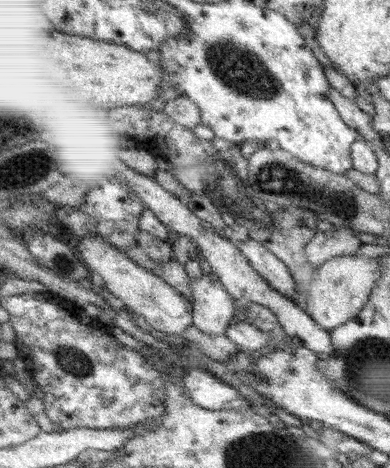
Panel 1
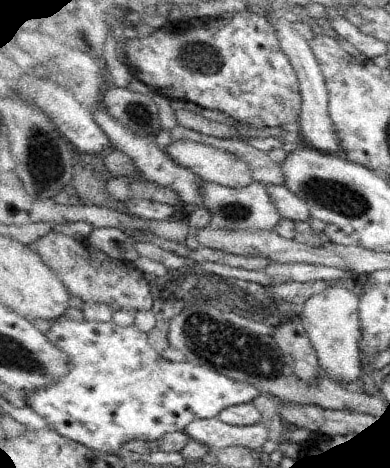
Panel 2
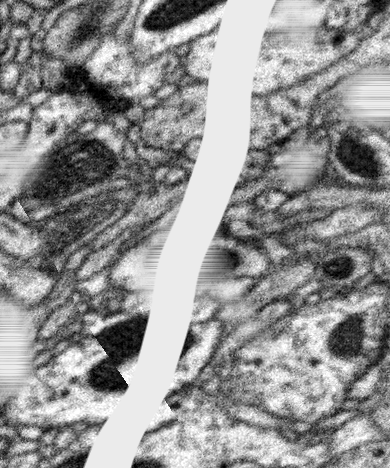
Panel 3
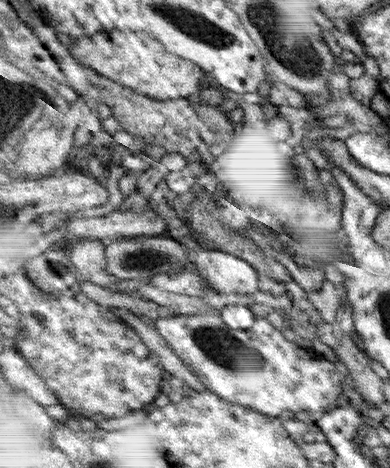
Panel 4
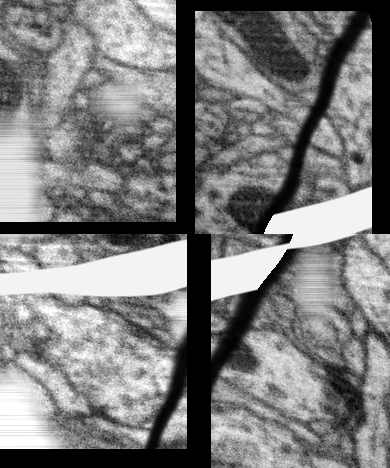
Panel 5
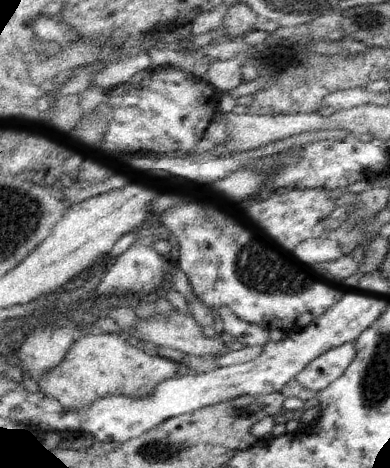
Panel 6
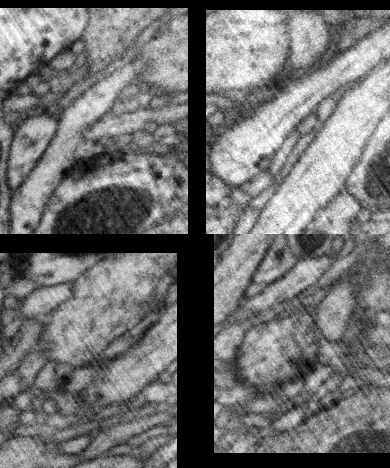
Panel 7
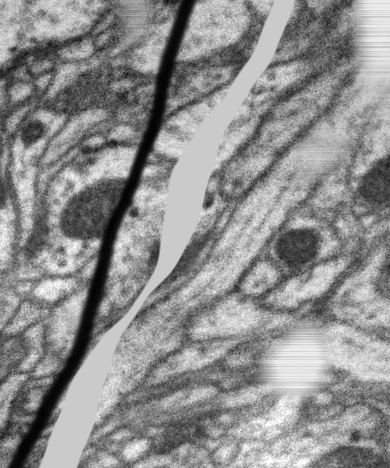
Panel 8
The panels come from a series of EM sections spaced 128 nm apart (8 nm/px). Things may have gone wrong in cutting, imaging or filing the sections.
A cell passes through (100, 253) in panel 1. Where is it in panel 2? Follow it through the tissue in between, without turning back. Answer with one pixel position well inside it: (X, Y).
(220, 167)

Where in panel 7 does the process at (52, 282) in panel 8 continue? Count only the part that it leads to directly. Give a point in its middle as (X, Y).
(46, 299)

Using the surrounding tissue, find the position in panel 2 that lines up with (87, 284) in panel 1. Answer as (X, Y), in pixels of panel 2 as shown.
(165, 120)

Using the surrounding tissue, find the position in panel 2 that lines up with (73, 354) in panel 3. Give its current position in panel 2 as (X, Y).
(352, 240)

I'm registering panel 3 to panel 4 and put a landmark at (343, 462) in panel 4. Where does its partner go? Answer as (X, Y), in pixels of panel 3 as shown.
(13, 467)

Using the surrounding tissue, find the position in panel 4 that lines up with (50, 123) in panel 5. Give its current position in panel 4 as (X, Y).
(54, 143)

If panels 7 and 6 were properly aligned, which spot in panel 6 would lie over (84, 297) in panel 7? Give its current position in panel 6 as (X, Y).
(307, 244)

